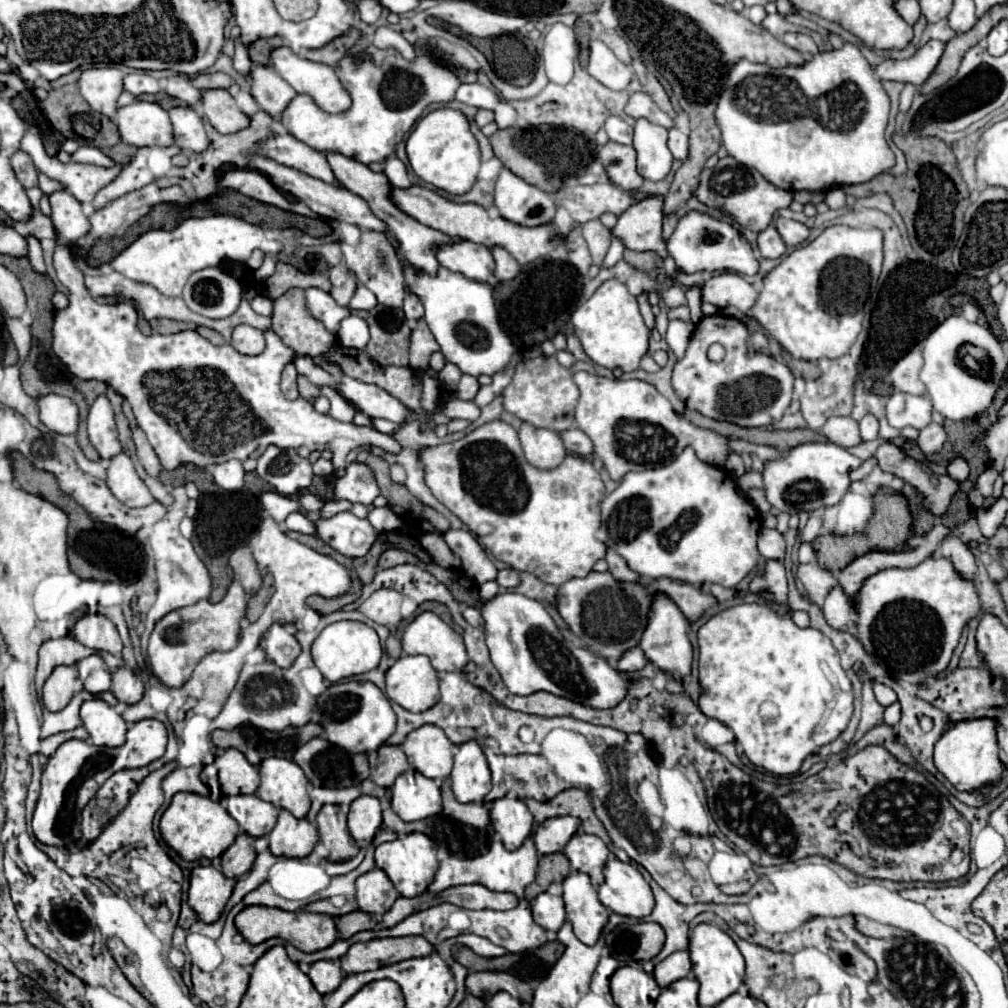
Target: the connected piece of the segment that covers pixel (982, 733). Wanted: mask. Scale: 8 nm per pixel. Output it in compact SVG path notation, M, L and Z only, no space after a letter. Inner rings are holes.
M962 720L954 724L938 742L934 750L936 768L958 788L958 790L978 790L990 780L998 780L998 772L1002 772L1002 762L998 758L998 742L996 742L996 720Z

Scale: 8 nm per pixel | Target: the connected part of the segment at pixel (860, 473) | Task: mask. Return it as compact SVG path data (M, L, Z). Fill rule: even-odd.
M870 458L870 460L866 460L860 468L850 468L850 480L852 482L856 482L856 480L862 480L862 478L866 478L868 474L870 474L870 470L872 470L872 466L876 464L876 460L874 458Z

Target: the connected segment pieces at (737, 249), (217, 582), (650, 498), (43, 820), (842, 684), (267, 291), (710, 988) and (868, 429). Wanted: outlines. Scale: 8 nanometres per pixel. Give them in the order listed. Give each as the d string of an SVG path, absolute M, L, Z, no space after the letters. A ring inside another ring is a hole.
M688 212L678 220L676 230L668 238L668 254L674 258L676 268L686 274L728 270L752 276L758 272L758 258L746 238L734 226L700 212Z
M192 464L180 466L172 472L162 472L162 480L166 480L166 484L186 484L186 482L194 482L200 488L200 498L198 498L198 514L196 514L196 530L192 536L192 544L198 552L198 556L202 558L202 562L208 566L210 574L212 574L212 594L210 594L210 602L220 602L226 594L226 588L230 586L230 580L234 578L232 568L228 566L228 558L230 552L234 552L234 548L242 546L248 542L248 538L252 536L252 532L258 528L260 522L260 514L262 514L262 506L260 506L260 494L264 492L264 486L260 478L250 478L246 482L246 486L238 492L226 492L222 488L218 488L212 482L212 476Z
M686 448L668 466L628 472L620 486L600 502L600 516L600 540L616 550L634 572L648 580L670 578L692 586L714 582L732 588L752 572L760 558L756 548L756 538L762 528L758 510L738 492L732 474L702 464L692 448Z
M148 718L128 726L126 742L118 748L100 748L86 740L68 740L50 756L42 772L42 792L34 810L32 830L38 842L58 848L68 848L70 844L80 842L80 822L82 808L96 794L96 788L102 786L114 772L124 768L142 768L158 760L166 750L166 728L160 720Z
M740 604L740 606L726 608L726 610L718 612L716 616L712 616L706 624L700 626L700 630L698 630L698 650L700 650L700 656L698 656L698 680L700 680L700 688L702 688L698 706L700 706L702 714L726 724L734 732L736 740L742 744L746 758L752 764L762 766L772 774L786 776L786 774L798 772L804 758L810 756L810 754L816 754L824 744L830 744L832 740L836 740L846 730L846 726L848 726L848 722L852 718L852 710L854 710L852 686L848 686L848 676L846 676L844 668L840 666L840 656L838 656L836 648L832 646L830 638L824 636L820 630L810 628L810 626L808 628L798 628L792 622L790 614L778 614L776 610L772 610L766 604ZM766 700L768 700L768 720L766 720L766 716L762 716L762 706L764 706Z
M278 262L276 272L264 282L262 294L270 300L276 300L282 294L286 294L290 288L304 288L306 290L310 286L316 286L316 288L326 290L326 292L332 288L326 274L304 274L304 272L300 272L298 268L294 268L290 264Z
M698 924L690 934L690 958L696 980L700 982L698 1004L716 1006L738 990L744 978L744 958L734 940L714 924Z
M868 414L860 420L860 436L864 442L878 438L878 420L872 414Z

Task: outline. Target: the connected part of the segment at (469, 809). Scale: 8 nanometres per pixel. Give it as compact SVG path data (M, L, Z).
M444 782L442 784L442 814L458 820L458 822L464 822L464 824L470 824L470 826L476 826L480 830L484 830L488 824L490 824L490 810L486 804L462 804L454 798L452 790L450 790L450 784Z

